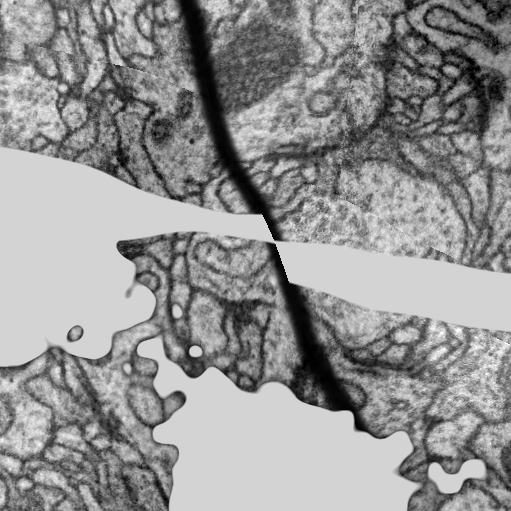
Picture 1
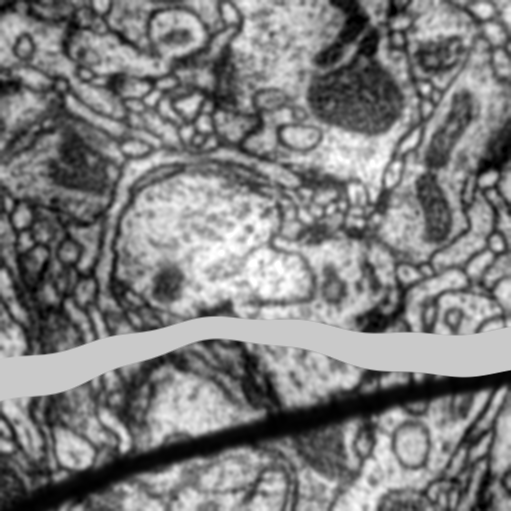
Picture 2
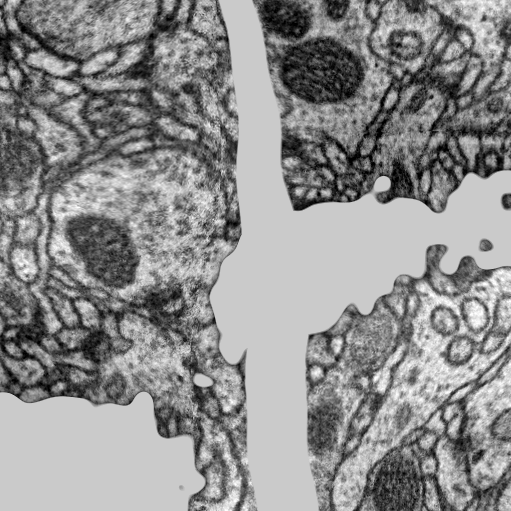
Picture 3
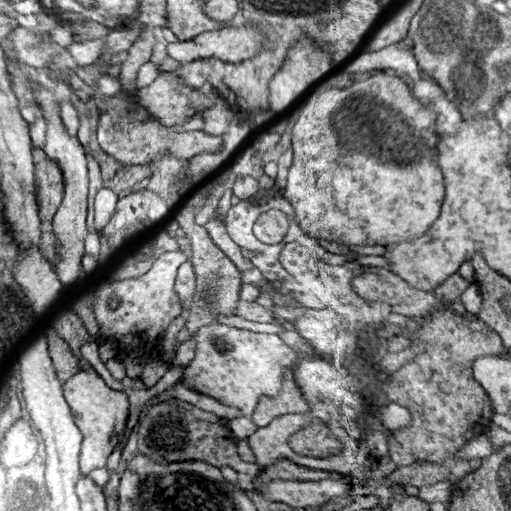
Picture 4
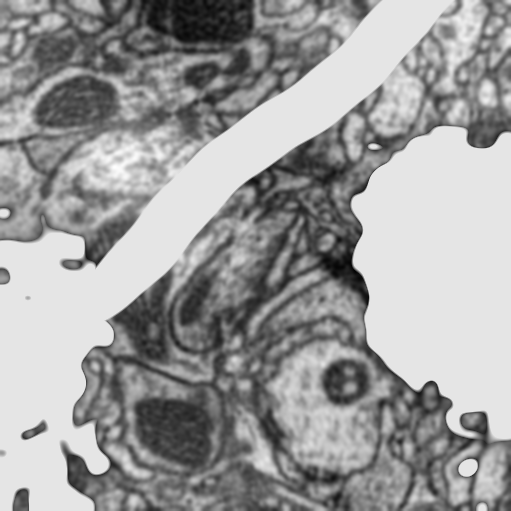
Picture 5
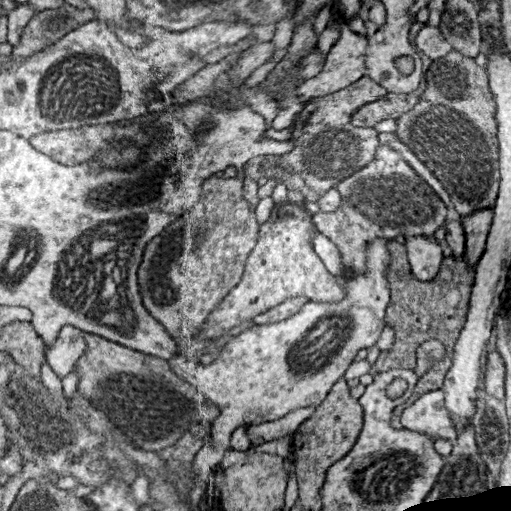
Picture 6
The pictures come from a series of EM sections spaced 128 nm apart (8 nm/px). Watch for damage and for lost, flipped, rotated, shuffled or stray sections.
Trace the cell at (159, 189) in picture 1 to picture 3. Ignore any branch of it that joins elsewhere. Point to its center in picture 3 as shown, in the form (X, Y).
(440, 198)

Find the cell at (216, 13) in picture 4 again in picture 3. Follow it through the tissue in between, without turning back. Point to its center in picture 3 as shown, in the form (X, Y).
(399, 15)

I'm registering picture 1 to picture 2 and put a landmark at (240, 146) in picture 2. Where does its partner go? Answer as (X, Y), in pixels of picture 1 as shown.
(376, 115)

